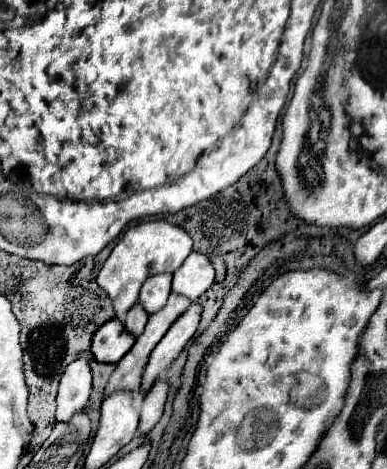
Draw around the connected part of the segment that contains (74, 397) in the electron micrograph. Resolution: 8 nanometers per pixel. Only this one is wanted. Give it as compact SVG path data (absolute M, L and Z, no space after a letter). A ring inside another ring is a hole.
M85 358L73 360L59 382L57 422L67 422L77 410L83 410L91 394L91 368Z

